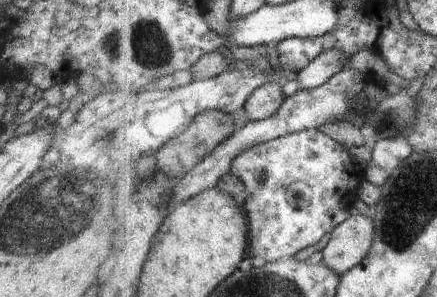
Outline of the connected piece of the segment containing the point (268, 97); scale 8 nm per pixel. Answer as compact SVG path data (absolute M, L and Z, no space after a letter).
M268 82L248 99L244 109L252 122L272 118L278 113L286 101L282 86L283 83Z

